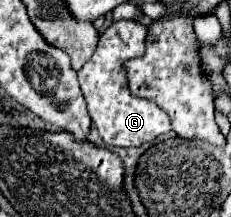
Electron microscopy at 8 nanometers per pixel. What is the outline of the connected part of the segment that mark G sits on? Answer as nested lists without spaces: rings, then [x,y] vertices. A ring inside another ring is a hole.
[[[116,21],[100,35],[92,59],[86,63],[84,69],[78,71],[80,91],[86,99],[92,123],[98,127],[100,137],[104,139],[106,145],[124,149],[140,147],[172,129],[168,115],[164,115],[164,111],[156,103],[134,97],[126,85],[126,75],[122,65],[124,61],[140,57],[144,53],[144,39],[146,39],[144,25],[136,21]]]

